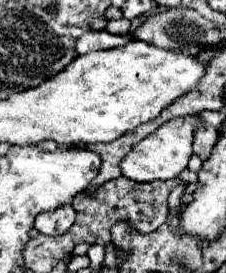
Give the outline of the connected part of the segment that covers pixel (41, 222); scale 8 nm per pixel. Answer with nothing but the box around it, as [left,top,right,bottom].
[35,205,73,235]

